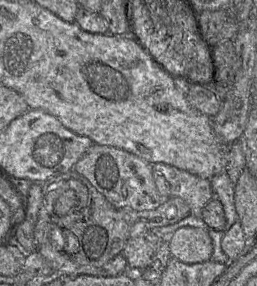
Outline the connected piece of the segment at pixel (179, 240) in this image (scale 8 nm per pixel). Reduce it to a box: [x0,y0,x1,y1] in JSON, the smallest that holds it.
[168,226,213,264]

